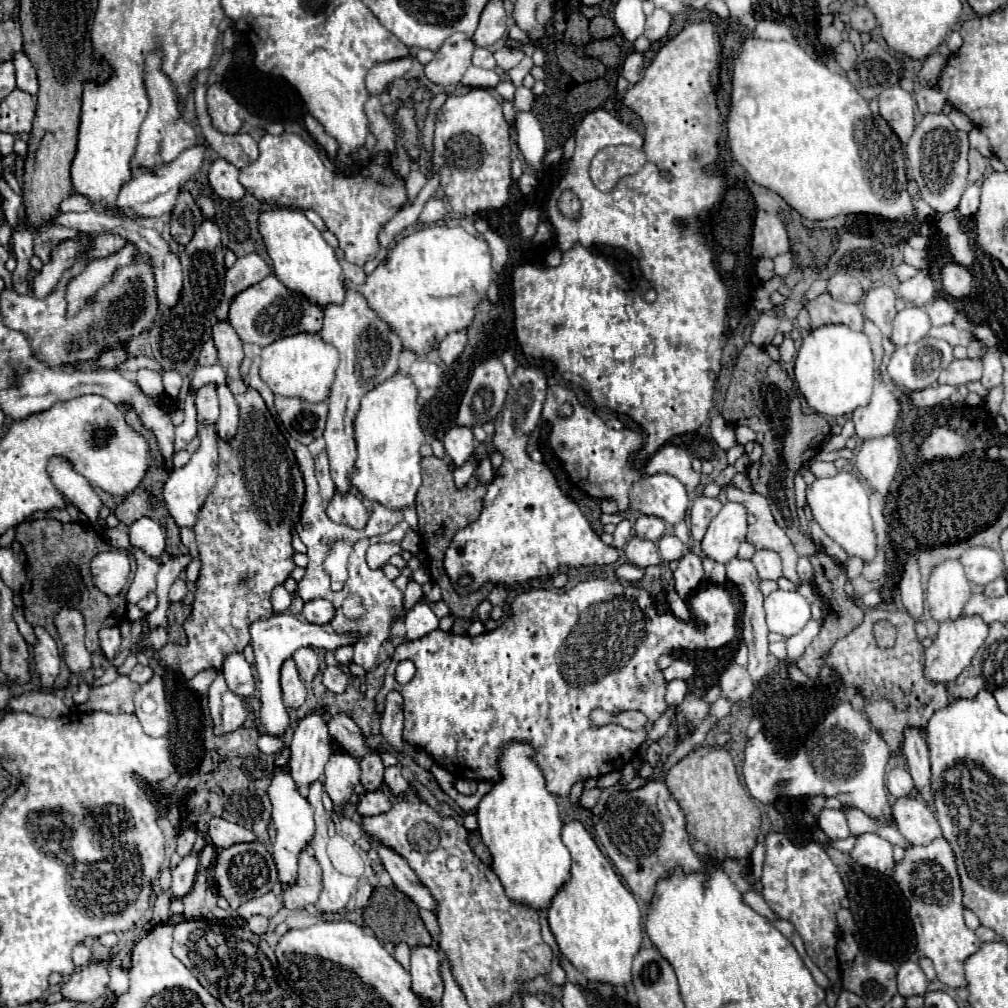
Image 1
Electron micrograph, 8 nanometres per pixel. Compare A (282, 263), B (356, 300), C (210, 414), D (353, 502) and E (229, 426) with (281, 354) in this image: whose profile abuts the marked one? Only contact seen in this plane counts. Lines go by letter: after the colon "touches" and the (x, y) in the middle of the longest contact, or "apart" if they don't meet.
A: apart
B: touches (338, 361)
C: apart
D: apart
E: apart

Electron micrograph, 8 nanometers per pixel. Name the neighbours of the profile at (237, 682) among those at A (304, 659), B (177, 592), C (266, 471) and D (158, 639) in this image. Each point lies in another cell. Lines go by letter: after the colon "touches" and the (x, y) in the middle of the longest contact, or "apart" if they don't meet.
A: apart
B: apart
C: touches (228, 656)
D: apart

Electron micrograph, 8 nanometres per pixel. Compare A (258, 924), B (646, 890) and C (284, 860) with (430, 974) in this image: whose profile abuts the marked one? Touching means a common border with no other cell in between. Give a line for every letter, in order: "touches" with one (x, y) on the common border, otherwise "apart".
A: apart
B: apart
C: apart

